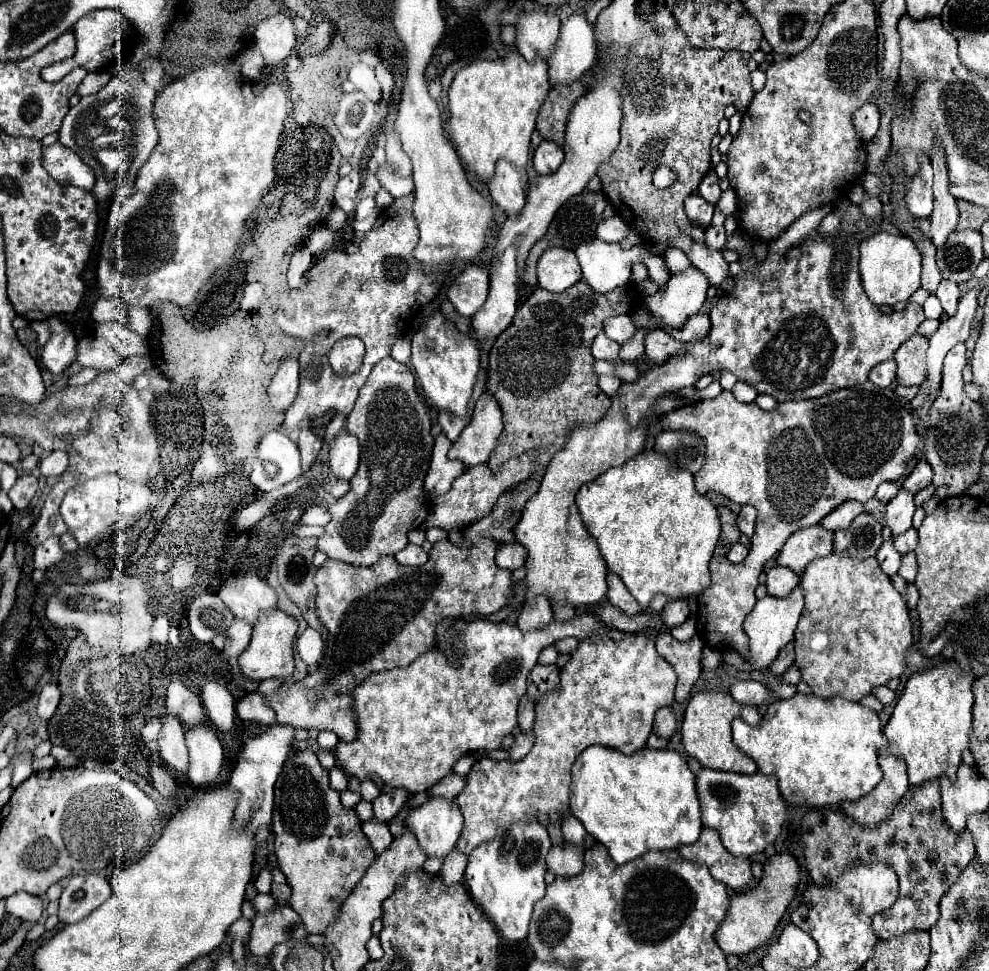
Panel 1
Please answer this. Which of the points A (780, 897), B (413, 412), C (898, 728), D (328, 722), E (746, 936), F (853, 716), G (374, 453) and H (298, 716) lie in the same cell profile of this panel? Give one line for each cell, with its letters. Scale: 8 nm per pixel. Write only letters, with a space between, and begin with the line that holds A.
A E
B G
C
D H
F

